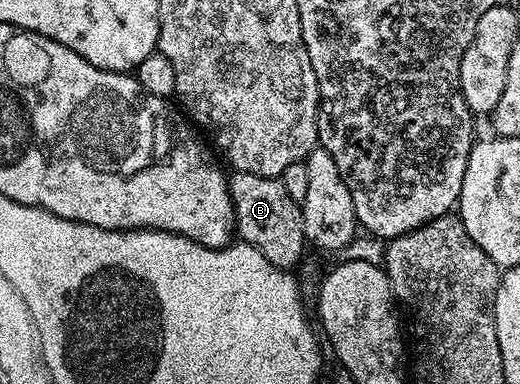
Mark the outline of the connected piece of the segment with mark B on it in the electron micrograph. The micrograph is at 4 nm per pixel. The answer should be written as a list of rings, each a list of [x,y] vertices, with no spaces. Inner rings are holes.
[[[234,171],[228,179],[230,200],[234,206],[234,226],[241,242],[252,245],[272,261],[272,265],[283,269],[294,269],[308,251],[301,206],[288,197],[281,178],[260,177],[256,173]]]

